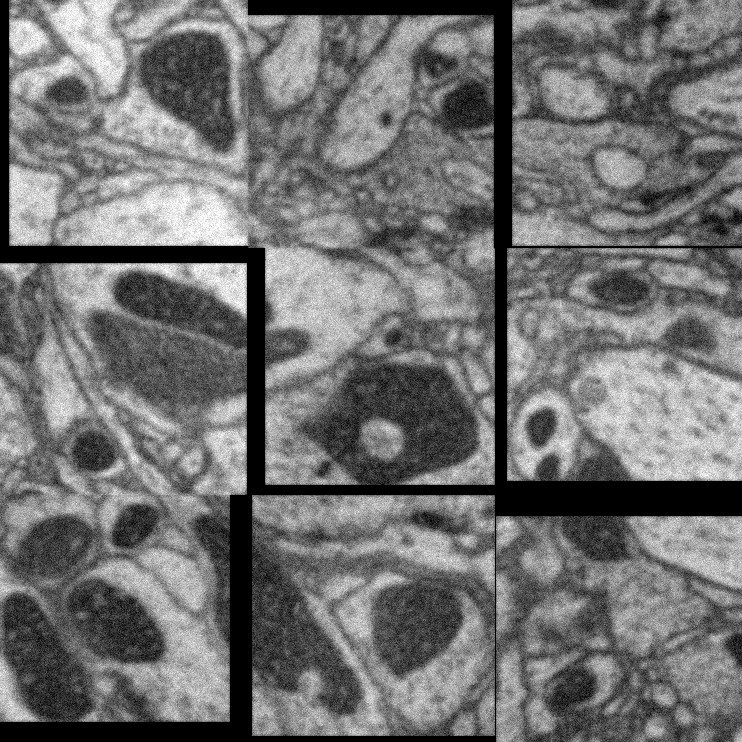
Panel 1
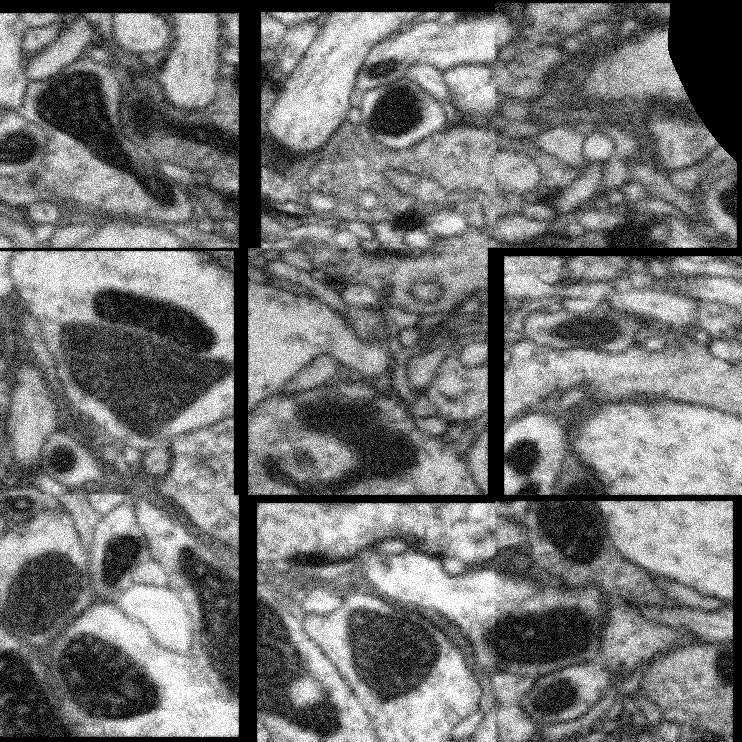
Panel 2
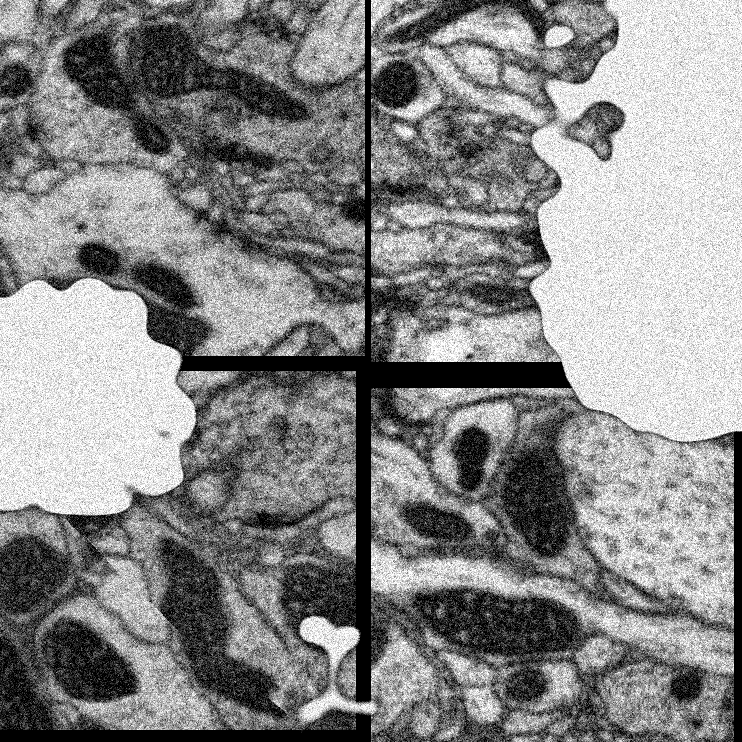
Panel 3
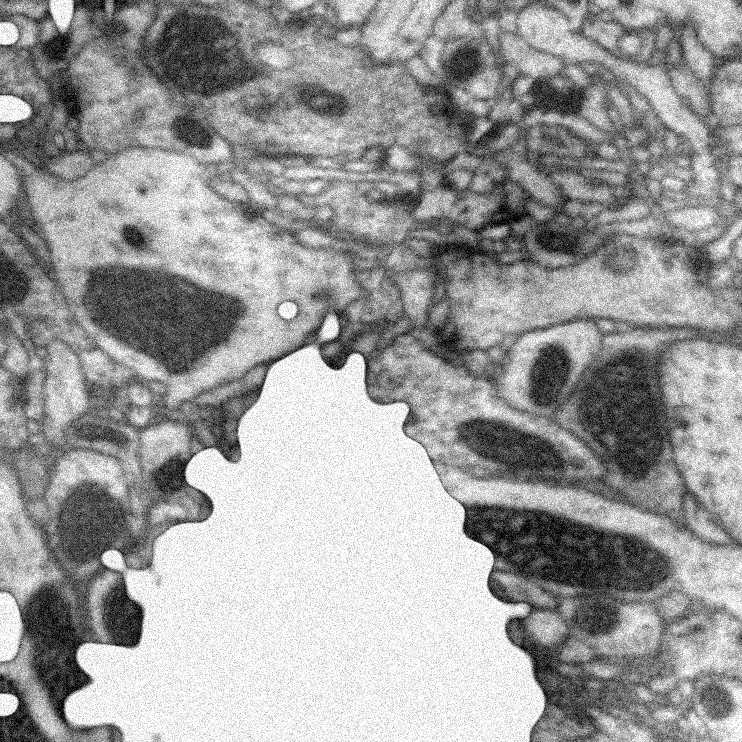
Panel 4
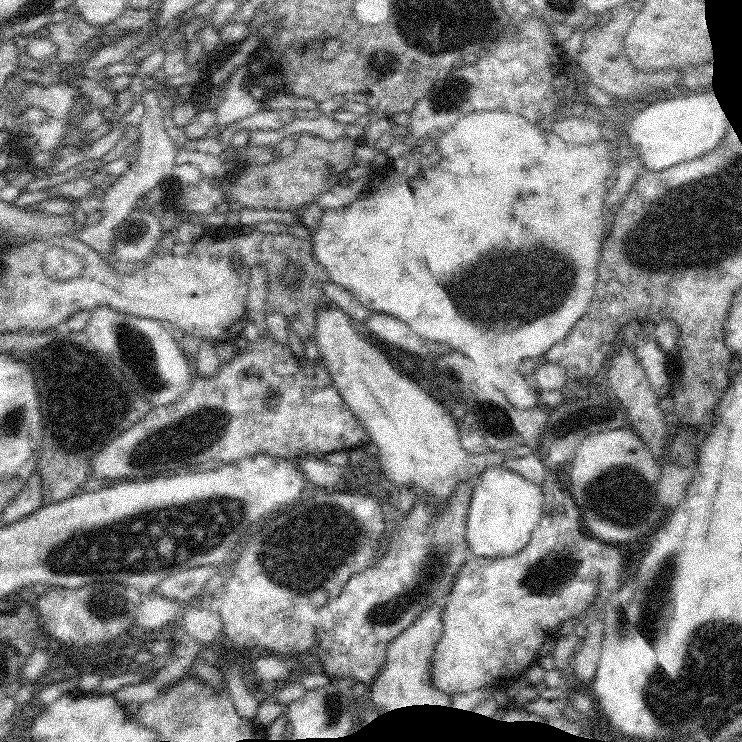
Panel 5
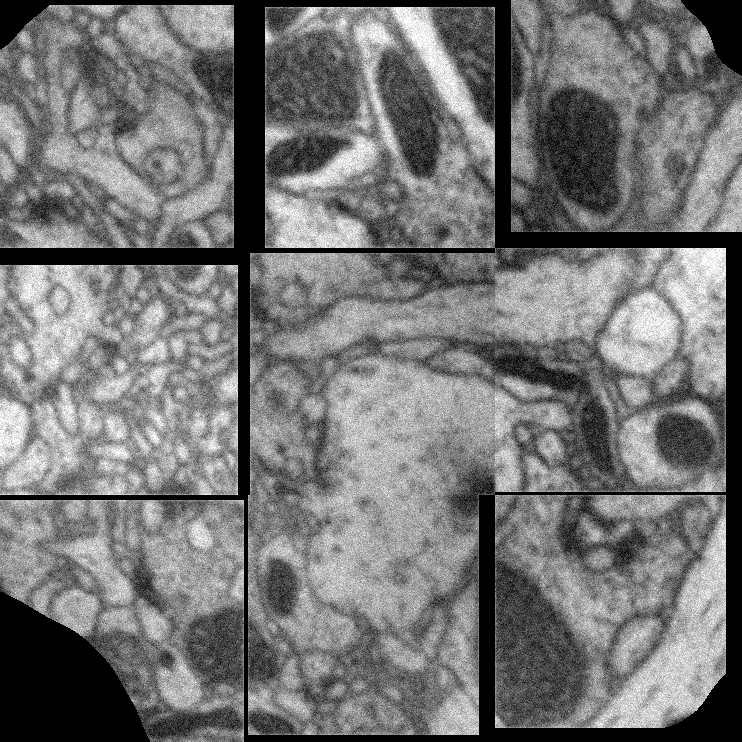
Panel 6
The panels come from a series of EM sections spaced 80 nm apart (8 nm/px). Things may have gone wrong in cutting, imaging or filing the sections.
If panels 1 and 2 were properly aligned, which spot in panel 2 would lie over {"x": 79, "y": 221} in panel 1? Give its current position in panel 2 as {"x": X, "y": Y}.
{"x": 38, "y": 263}

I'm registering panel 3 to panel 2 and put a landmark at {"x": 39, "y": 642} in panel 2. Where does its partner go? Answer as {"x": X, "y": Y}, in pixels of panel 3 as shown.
{"x": 20, "y": 622}

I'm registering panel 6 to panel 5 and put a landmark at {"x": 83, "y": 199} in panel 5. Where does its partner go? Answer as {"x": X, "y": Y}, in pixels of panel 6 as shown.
{"x": 128, "y": 233}

